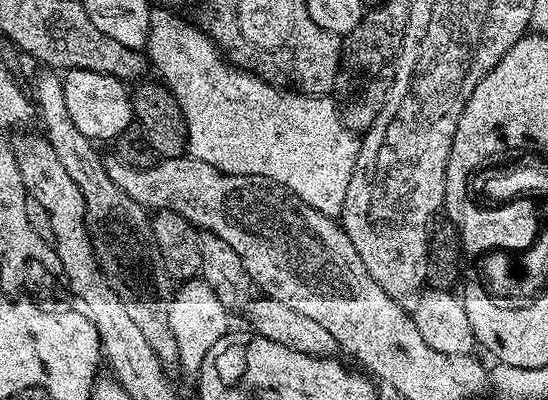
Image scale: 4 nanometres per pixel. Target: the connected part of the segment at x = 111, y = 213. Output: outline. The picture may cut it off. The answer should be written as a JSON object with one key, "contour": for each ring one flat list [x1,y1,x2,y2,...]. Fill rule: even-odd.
{"contour":[[40,68,36,74,36,94,34,93,34,105,38,111,38,122,41,122,43,133,48,142,54,144,54,152,58,160,62,160,70,180,78,184,82,190,82,200,86,202,86,224,92,237,92,247,96,253,96,263,100,266,101,275,108,281,110,288,118,292,118,300,122,300,122,308,138,324,138,329,146,335,146,341,150,348,160,357,165,364,175,363,178,359,178,346,176,337,170,328,170,308,174,301,174,282,169,277,163,266,162,256,159,254,158,244,152,234,150,214,145,207,138,205,114,180,110,180,105,159,100,159,97,143,93,139,82,136,78,128,74,128,74,120,70,120,70,112,66,112,66,92,64,91,64,79,57,71,51,68]]}

